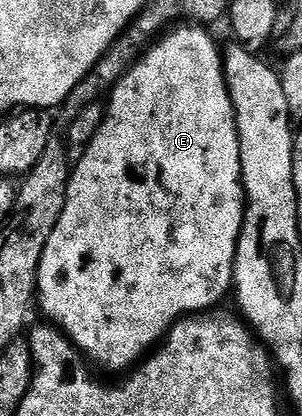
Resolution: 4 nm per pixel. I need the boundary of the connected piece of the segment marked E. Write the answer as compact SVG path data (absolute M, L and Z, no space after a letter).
M176 26L166 33L162 38L155 41L148 50L147 55L131 67L131 71L125 74L125 78L121 78L118 86L109 94L109 99L105 104L105 115L103 117L103 125L101 130L97 130L97 134L93 138L93 142L89 142L86 148L82 149L80 160L74 161L71 177L69 178L69 186L67 187L67 197L65 198L65 210L61 210L61 218L57 218L57 226L53 230L53 234L49 234L49 242L45 246L45 254L41 258L41 266L39 267L39 286L37 289L38 307L43 307L43 312L48 321L54 324L56 328L62 330L64 334L73 341L76 348L83 353L84 357L96 369L104 368L107 372L123 372L134 369L166 337L171 327L188 316L206 313L208 310L214 309L222 302L233 288L235 279L235 255L239 249L239 235L243 229L243 213L245 211L245 197L243 195L243 175L241 174L241 150L239 149L239 135L235 129L235 111L233 110L233 102L231 95L227 89L227 83L223 77L223 53L220 45L215 45L215 40L210 36L208 29L203 26Z

